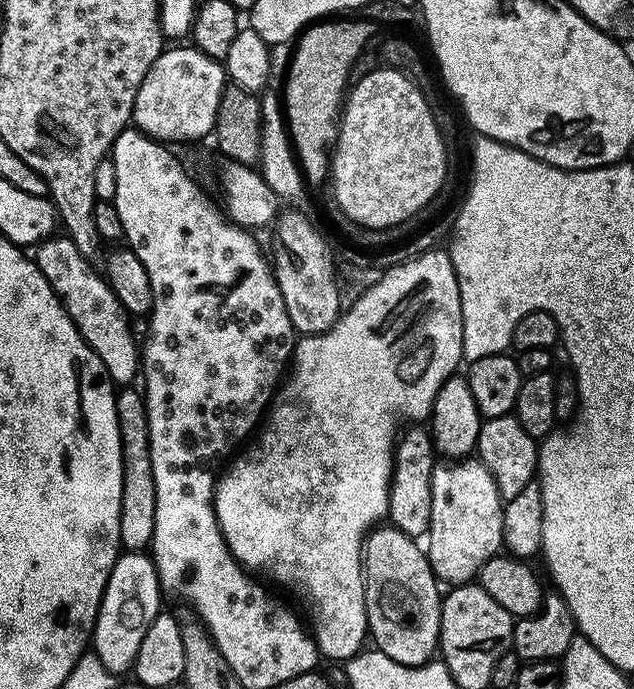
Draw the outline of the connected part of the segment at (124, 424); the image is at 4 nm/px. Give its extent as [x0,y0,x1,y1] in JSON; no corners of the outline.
[116,390,158,554]

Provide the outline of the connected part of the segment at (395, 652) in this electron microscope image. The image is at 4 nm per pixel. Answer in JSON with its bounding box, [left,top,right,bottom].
[364,527,444,668]

